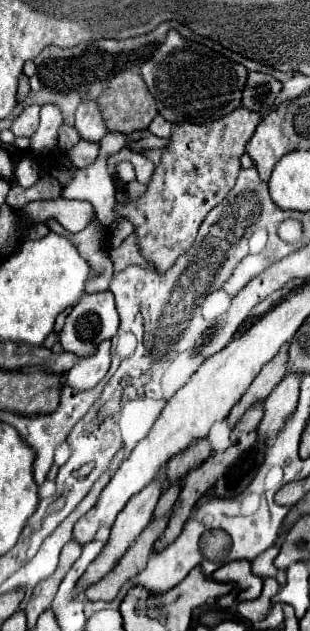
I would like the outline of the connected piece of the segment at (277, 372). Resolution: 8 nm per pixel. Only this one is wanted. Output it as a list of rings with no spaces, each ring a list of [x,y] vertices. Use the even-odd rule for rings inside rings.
[[[283,345],[277,353],[277,357],[273,357],[263,369],[261,373],[255,377],[255,381],[249,385],[247,393],[239,399],[239,403],[231,409],[229,413],[229,427],[233,429],[235,423],[241,419],[241,415],[251,409],[255,403],[261,403],[265,397],[269,397],[269,393],[273,391],[273,387],[277,387],[277,383],[285,377],[287,373],[287,347],[289,345]]]

